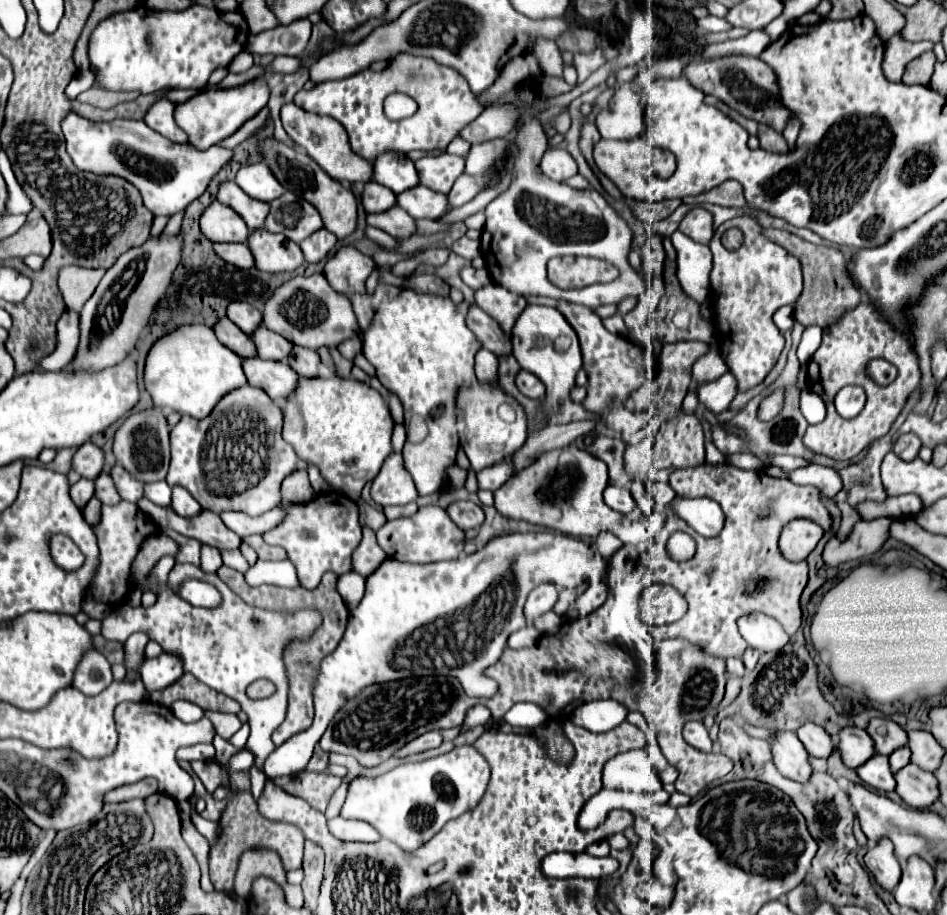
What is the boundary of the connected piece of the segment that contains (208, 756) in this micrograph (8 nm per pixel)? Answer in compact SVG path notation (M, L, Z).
M196 744L178 748L176 758L178 760L212 760L215 757L215 748L212 744Z

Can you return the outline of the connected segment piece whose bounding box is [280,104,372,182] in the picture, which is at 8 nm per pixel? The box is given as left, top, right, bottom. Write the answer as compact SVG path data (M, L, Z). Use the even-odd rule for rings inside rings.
M284 104L282 106L282 124L284 130L288 132L288 136L300 144L308 156L312 160L316 160L316 164L332 178L338 178L340 182L368 182L372 178L372 164L368 160L362 160L362 156L354 154L350 144L348 144L348 136L346 130L330 116L318 116L318 114L310 114L306 110L302 110L296 104Z

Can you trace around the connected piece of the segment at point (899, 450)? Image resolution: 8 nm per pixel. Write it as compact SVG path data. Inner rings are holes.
M902 434L896 444L894 444L894 452L902 458L902 460L914 460L918 456L922 442L918 440L918 436L914 434Z

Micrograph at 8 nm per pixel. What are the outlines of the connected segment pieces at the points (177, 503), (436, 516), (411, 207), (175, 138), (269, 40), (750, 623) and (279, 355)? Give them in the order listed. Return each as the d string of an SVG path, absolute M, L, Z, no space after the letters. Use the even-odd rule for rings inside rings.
M178 484L172 486L172 504L170 504L170 508L174 508L174 512L184 516L184 518L192 518L202 510L202 506L190 496L190 492L186 492L186 488L182 488Z
M420 506L416 514L408 518L388 520L378 532L378 546L386 552L388 558L404 562L440 562L454 560L464 552L464 532L446 516L440 506Z
M414 186L402 194L396 194L396 204L402 206L416 220L418 218L436 220L446 212L450 212L450 206L446 204L444 194L422 186Z
M169 100L154 102L146 112L144 122L172 142L186 142L186 134L174 122L174 104Z
M294 20L288 26L276 26L260 34L250 34L246 48L254 54L272 54L272 56L296 56L300 58L308 46L312 24L310 20Z
M752 612L748 616L738 618L738 628L742 638L748 642L748 646L760 650L760 652L778 652L782 650L790 636L784 632L784 628L774 620L772 616Z
M260 326L256 328L252 334L250 334L254 346L256 346L256 352L262 360L280 360L280 362L286 362L286 358L290 356L292 352L292 346L286 338L282 338L280 334L268 330L266 326Z

